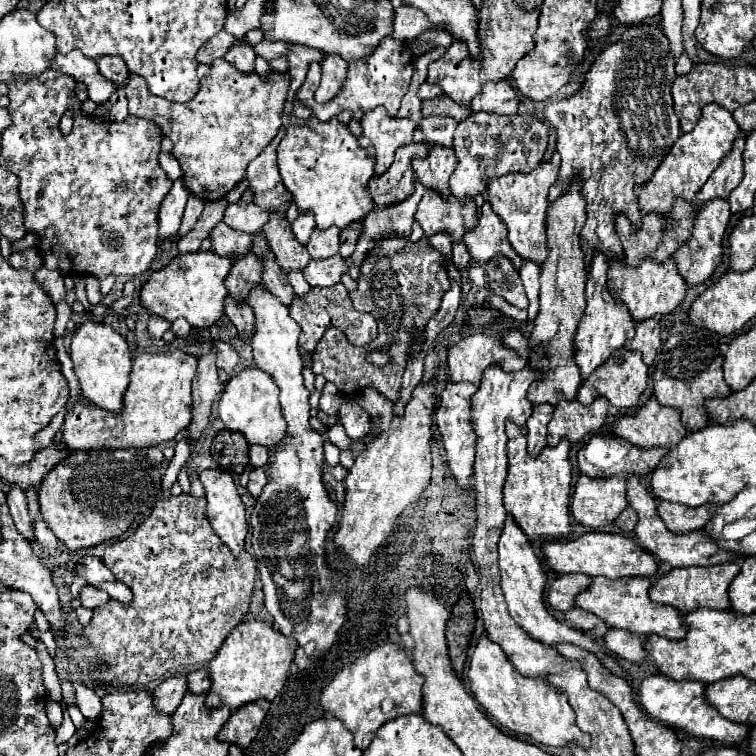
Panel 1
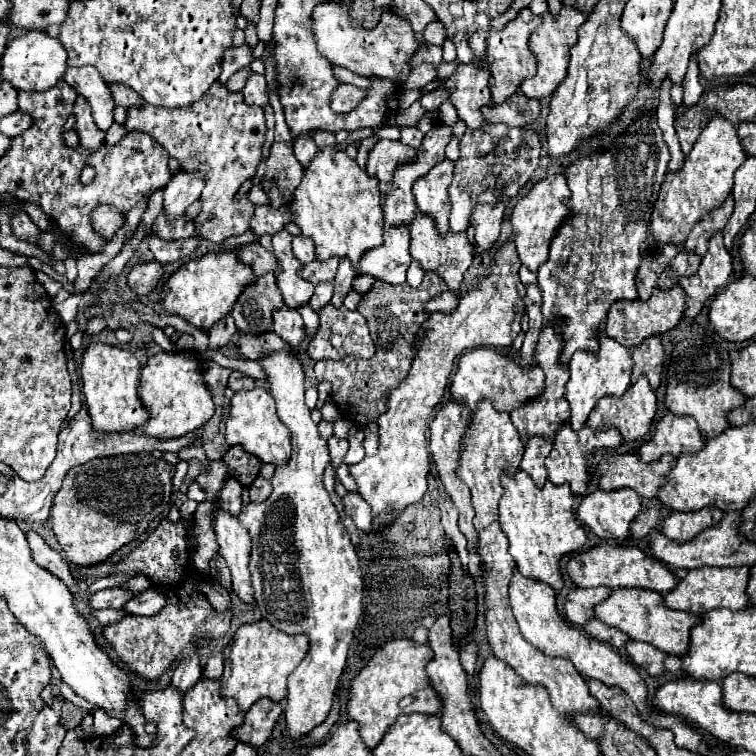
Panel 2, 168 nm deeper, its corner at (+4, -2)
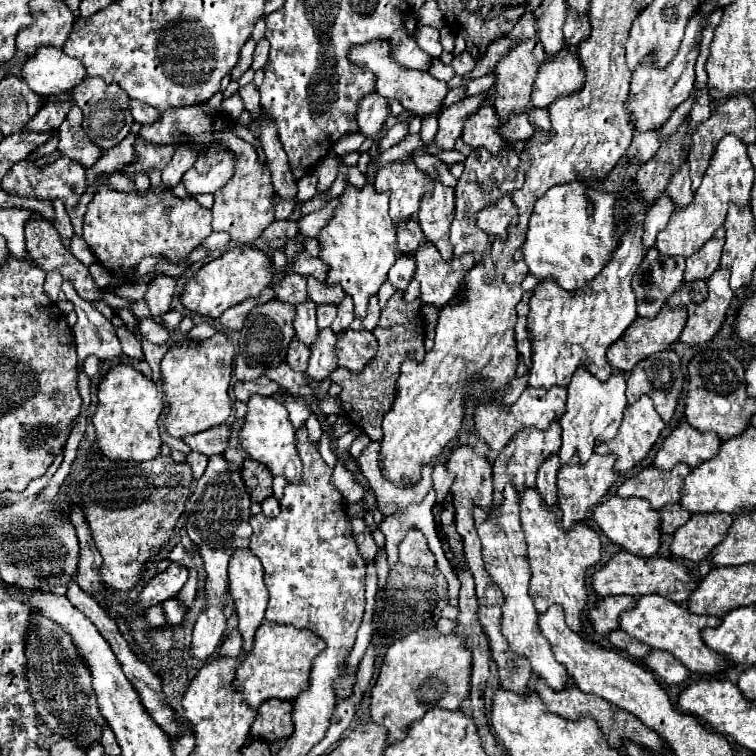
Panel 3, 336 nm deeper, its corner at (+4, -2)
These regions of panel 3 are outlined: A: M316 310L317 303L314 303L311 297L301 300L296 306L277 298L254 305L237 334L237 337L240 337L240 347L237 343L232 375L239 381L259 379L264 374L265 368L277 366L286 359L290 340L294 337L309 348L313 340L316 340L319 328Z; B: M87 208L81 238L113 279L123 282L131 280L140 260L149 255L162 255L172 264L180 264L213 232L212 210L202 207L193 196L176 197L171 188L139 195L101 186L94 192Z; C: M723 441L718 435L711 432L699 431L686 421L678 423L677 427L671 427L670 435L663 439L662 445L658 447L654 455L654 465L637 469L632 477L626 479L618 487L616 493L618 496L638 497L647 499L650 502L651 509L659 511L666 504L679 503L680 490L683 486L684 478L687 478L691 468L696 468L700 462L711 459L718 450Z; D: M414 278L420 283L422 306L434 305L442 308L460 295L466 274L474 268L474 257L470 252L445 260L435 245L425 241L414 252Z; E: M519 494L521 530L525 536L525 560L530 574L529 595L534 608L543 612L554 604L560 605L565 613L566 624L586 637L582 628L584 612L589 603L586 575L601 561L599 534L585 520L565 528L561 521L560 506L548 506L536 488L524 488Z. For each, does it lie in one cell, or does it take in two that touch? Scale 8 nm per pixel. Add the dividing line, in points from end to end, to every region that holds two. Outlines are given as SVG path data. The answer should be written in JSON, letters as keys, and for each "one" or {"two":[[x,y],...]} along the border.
{"A":{"two":[[295,306],[292,316],[292,329],[295,336]]},"B":"one","C":{"two":[[653,466],[668,469],[677,462],[685,462],[691,467]]},"D":"one","E":"one"}

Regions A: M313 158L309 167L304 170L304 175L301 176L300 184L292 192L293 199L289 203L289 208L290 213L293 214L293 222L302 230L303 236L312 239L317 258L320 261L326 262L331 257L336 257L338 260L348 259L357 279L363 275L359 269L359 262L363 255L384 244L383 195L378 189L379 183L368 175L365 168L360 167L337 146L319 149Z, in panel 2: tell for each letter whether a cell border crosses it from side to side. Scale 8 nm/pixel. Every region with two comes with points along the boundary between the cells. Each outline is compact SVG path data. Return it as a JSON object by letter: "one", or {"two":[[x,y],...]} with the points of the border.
{"A":"one"}

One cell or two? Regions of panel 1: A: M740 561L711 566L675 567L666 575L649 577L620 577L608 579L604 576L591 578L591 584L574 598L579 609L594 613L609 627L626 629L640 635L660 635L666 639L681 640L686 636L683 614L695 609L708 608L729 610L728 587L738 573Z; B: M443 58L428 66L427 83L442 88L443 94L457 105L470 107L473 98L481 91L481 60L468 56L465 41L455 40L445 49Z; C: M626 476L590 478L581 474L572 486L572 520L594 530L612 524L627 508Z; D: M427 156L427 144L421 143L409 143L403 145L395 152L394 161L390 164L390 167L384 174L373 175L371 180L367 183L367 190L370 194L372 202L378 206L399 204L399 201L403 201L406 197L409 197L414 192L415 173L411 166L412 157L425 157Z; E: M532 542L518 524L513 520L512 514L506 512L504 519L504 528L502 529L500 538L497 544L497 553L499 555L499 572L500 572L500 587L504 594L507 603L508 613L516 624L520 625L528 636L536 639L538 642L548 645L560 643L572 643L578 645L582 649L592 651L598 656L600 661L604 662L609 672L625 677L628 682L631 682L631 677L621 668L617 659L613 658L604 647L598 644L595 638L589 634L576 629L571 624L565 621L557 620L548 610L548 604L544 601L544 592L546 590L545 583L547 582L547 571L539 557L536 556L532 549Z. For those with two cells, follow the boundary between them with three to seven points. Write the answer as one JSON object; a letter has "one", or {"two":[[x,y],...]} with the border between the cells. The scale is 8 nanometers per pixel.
{"A":{"two":[[652,579],[647,589],[647,596],[654,602],[673,606],[682,614]]},"B":"one","C":"one","D":"one","E":"one"}

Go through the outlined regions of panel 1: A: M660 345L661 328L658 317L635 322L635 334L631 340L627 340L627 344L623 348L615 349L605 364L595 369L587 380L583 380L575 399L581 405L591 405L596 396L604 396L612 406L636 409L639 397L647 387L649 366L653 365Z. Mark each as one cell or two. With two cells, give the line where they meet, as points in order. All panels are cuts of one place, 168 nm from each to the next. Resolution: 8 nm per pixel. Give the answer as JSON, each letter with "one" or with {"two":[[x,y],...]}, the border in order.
{"A":{"two":[[624,346],[629,350],[636,350],[649,365]]}}

